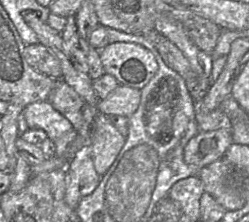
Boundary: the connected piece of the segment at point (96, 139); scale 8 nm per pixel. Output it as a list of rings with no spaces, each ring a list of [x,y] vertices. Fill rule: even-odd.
[[[99,112],[91,139],[93,164],[99,176],[109,170],[124,143],[125,137],[111,123],[109,117]]]

